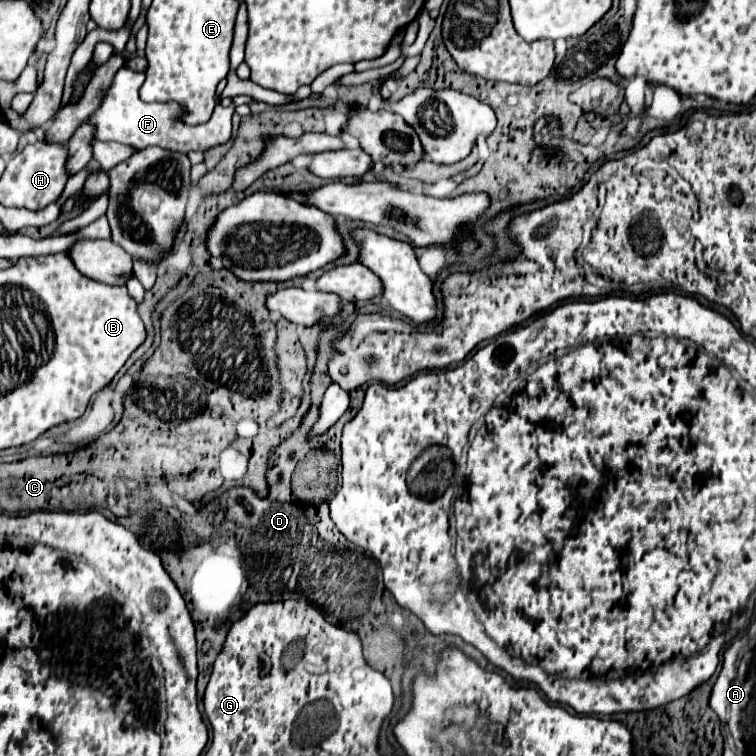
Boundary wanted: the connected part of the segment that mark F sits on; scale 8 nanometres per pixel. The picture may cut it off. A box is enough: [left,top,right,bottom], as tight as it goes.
[83,66,233,152]

